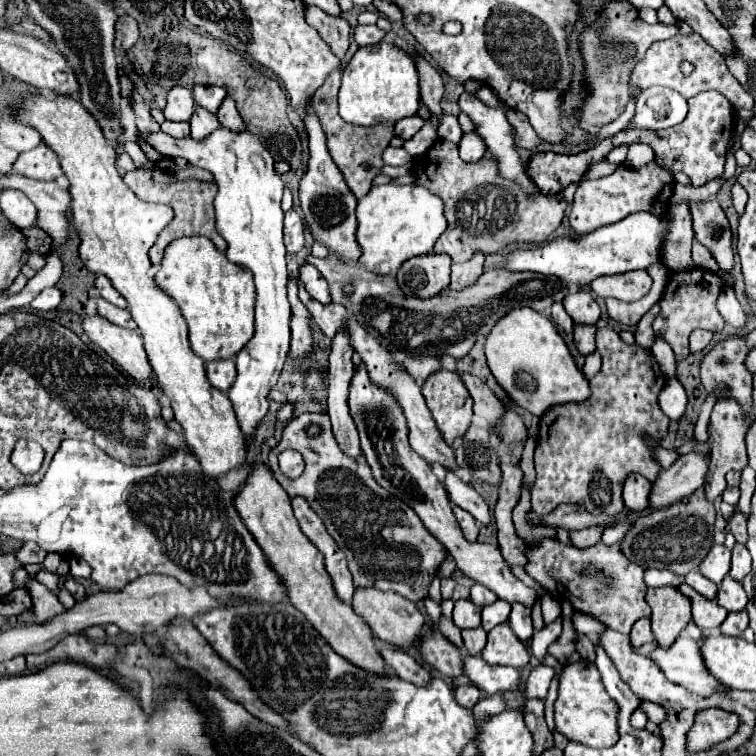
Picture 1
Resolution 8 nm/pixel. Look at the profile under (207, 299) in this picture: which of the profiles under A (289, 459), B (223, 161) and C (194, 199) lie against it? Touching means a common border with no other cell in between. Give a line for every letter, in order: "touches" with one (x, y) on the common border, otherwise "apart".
A: apart
B: touches (254, 315)
C: touches (190, 236)

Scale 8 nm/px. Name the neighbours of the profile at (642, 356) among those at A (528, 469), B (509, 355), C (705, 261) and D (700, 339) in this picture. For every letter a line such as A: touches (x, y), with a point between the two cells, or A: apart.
A: touches (534, 463)
B: touches (571, 401)
C: apart
D: apart

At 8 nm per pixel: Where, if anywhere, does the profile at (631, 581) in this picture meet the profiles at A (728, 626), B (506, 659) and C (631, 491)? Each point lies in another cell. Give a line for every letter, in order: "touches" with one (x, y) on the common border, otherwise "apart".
A: apart
B: apart
C: apart

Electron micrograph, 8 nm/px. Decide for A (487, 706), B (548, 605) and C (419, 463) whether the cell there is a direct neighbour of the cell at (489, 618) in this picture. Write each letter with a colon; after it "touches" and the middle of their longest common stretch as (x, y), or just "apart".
A: apart
B: apart
C: touches (504, 600)

